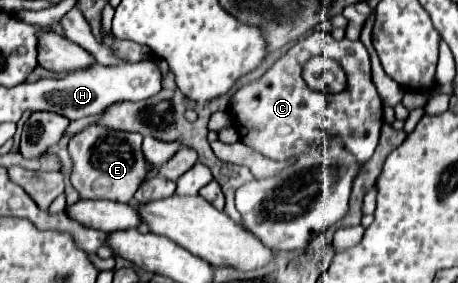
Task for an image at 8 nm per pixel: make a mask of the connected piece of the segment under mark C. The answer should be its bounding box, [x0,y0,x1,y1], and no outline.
[228,30,384,164]

